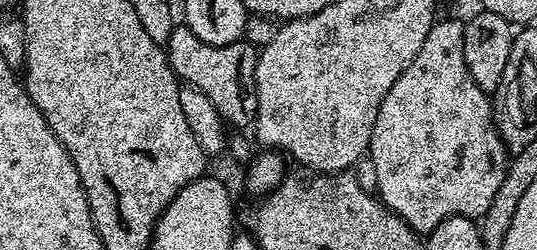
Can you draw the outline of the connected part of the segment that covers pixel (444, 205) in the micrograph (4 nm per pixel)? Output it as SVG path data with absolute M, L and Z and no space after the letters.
M440 19L433 24L430 35L426 35L426 43L422 43L422 51L418 51L418 55L414 55L414 59L408 64L406 71L402 71L402 75L398 75L394 87L390 87L390 91L386 91L386 99L382 99L382 107L378 111L378 119L374 123L374 131L368 144L368 153L370 158L372 157L372 169L376 172L376 185L380 188L378 190L380 200L418 234L432 233L434 227L438 227L438 223L451 217L479 219L484 216L486 211L490 211L490 203L494 203L494 195L498 195L498 187L502 187L502 179L508 170L510 150L504 144L499 131L496 130L494 105L489 94L484 93L482 87L478 87L478 83L474 83L474 79L470 79L470 71L466 71L463 20L443 21Z

